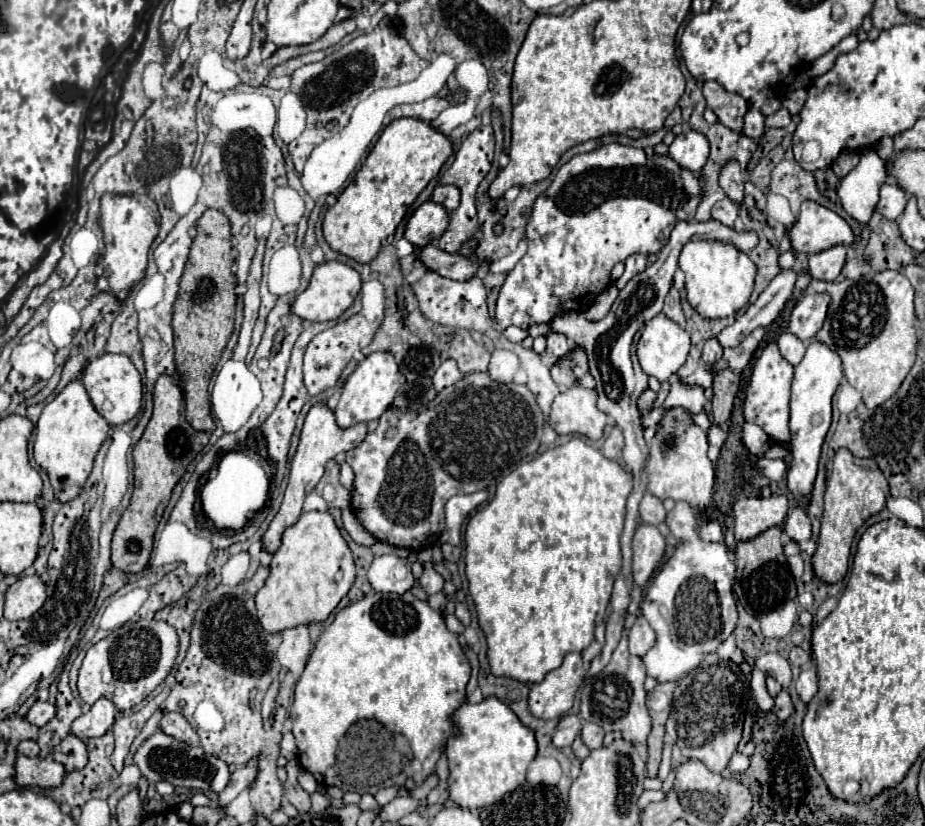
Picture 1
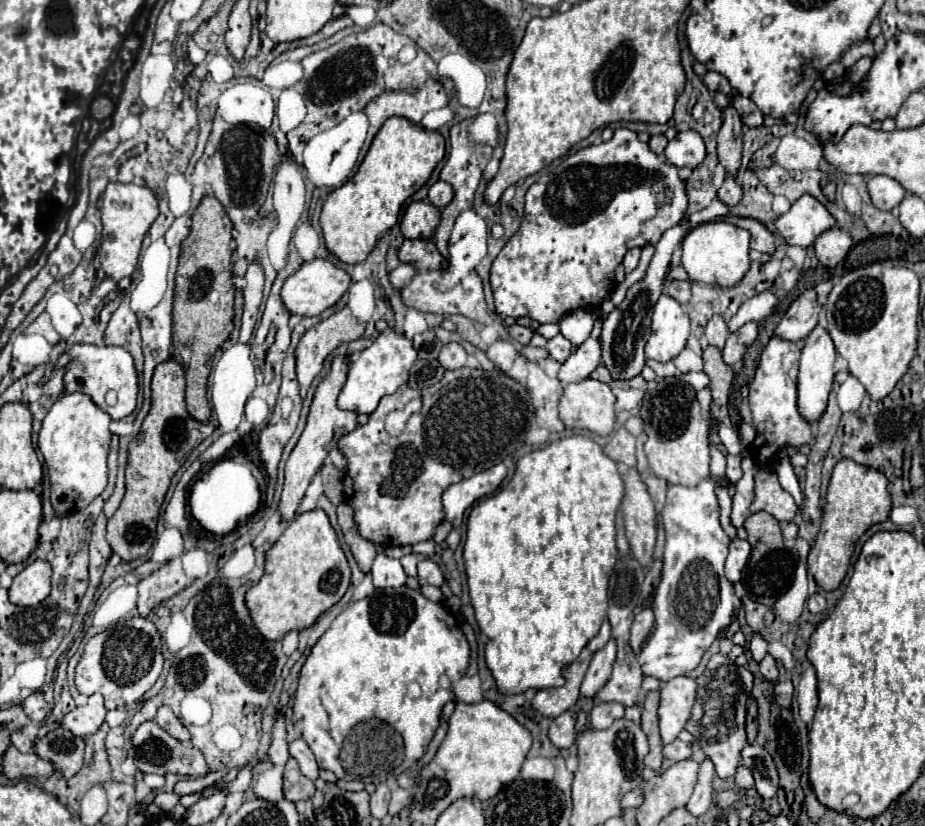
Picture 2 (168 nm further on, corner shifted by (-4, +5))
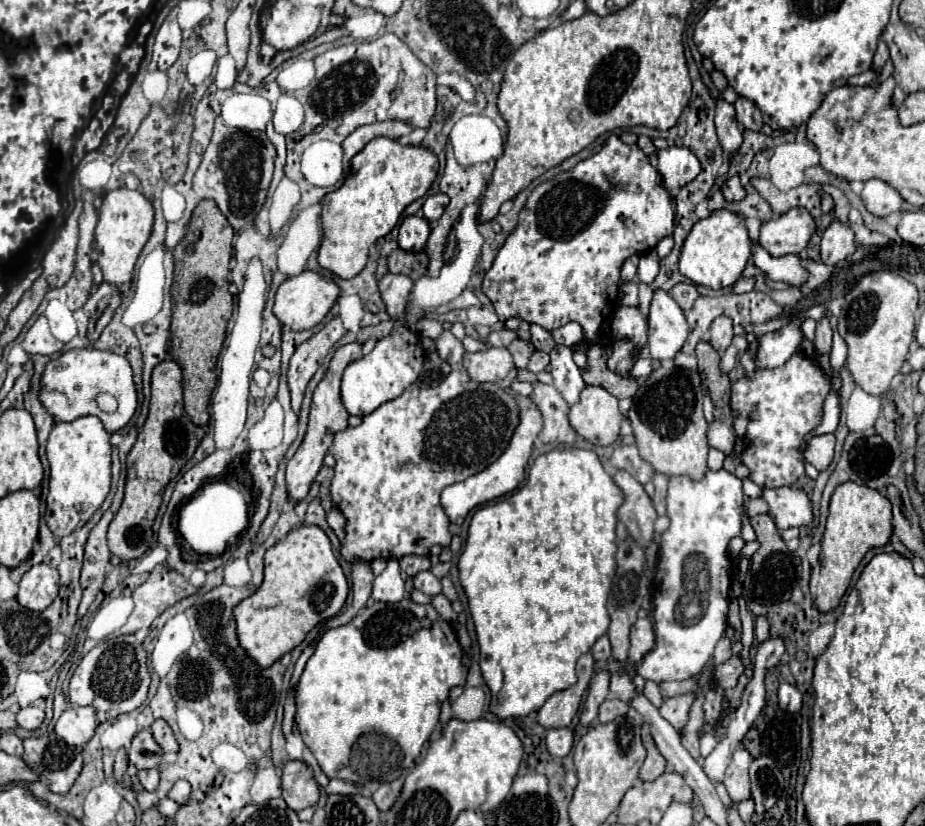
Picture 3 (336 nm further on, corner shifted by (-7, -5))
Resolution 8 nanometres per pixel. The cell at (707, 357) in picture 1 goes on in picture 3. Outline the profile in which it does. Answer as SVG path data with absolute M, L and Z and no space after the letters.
M718 316L710 326L710 344L718 354L724 354L724 350L732 342L732 320L728 316Z

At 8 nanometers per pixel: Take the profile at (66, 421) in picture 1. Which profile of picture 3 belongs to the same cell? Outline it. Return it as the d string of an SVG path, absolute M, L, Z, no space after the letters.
M82 416L74 422L60 422L52 428L46 446L46 456L50 462L50 486L44 520L56 540L82 528L102 506L110 492L110 454L110 434L96 416Z

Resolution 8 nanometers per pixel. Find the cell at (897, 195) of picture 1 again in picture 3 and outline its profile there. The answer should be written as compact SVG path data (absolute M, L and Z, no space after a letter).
M872 178L864 184L860 198L862 198L866 210L874 216L888 216L888 214L900 212L904 208L902 196L890 184L876 180L876 178Z

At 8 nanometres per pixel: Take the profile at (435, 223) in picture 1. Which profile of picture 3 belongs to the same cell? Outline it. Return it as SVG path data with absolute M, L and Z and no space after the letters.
M406 216L400 224L398 246L406 252L422 252L424 242L428 240L430 224L420 216Z

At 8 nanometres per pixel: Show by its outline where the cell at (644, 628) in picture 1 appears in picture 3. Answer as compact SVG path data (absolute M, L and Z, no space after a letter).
M638 618L630 630L630 650L628 650L628 662L638 664L648 650L654 646L654 626L648 618Z

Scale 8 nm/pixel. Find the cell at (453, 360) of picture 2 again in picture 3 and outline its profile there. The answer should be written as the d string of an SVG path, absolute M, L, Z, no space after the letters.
M444 330L440 334L440 338L436 340L436 348L442 360L446 360L448 364L460 364L462 356L464 356L464 346L458 338L454 338L454 334L450 330Z

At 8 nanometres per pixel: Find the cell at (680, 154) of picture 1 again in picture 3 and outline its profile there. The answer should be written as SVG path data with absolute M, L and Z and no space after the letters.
M668 146L664 150L656 150L648 156L652 168L660 174L662 186L666 190L680 188L696 178L700 172L700 162L692 150L684 146Z

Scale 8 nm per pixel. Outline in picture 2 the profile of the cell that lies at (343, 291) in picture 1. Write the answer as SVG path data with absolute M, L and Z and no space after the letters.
M315 258L311 262L305 262L293 276L285 280L281 290L281 300L285 302L291 314L319 316L327 308L335 306L341 300L341 296L349 290L349 286L351 286L351 276L345 270L337 268L331 260Z

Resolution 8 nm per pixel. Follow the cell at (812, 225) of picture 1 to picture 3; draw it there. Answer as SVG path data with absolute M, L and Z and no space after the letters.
M804 208L788 210L776 220L768 220L760 228L760 246L774 258L798 254L806 248L810 236L816 232L816 222Z

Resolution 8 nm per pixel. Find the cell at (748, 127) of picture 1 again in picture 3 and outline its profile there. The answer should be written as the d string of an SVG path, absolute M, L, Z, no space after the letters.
M738 98L734 102L736 106L736 120L748 128L748 130L760 130L762 128L762 114L758 110L758 106L754 102L750 102L748 98Z

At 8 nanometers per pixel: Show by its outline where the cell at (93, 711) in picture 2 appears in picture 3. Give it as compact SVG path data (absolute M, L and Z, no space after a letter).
M68 706L58 718L54 732L58 738L68 742L68 746L84 746L96 732L96 718L92 706Z

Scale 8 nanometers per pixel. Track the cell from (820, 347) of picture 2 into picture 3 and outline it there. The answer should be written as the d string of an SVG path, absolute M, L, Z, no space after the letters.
M828 316L820 318L818 324L816 324L814 346L816 346L816 350L820 354L828 354L830 352L830 346L832 346L832 328L830 328L830 322L828 322Z

